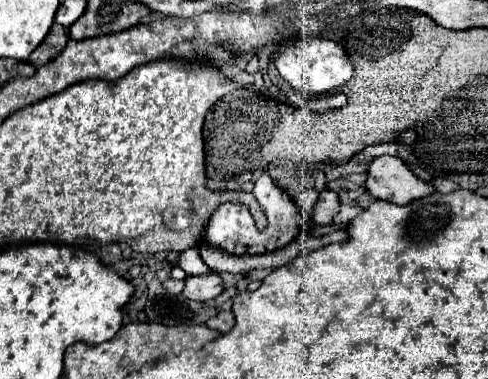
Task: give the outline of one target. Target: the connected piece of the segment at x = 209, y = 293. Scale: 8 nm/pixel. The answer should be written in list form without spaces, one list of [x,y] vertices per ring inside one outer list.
[[[210,272],[210,274],[200,274],[200,276],[188,276],[182,296],[188,300],[206,302],[206,300],[216,298],[222,290],[224,290],[222,278],[216,272]]]

